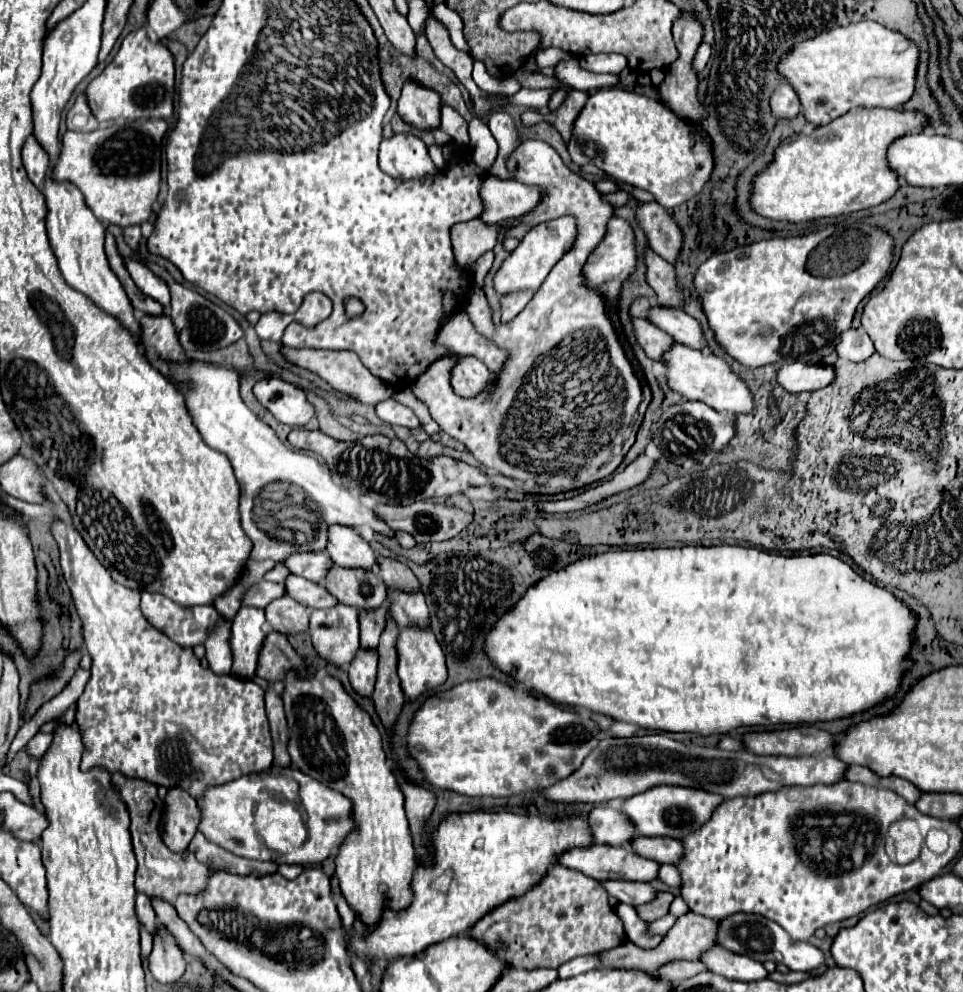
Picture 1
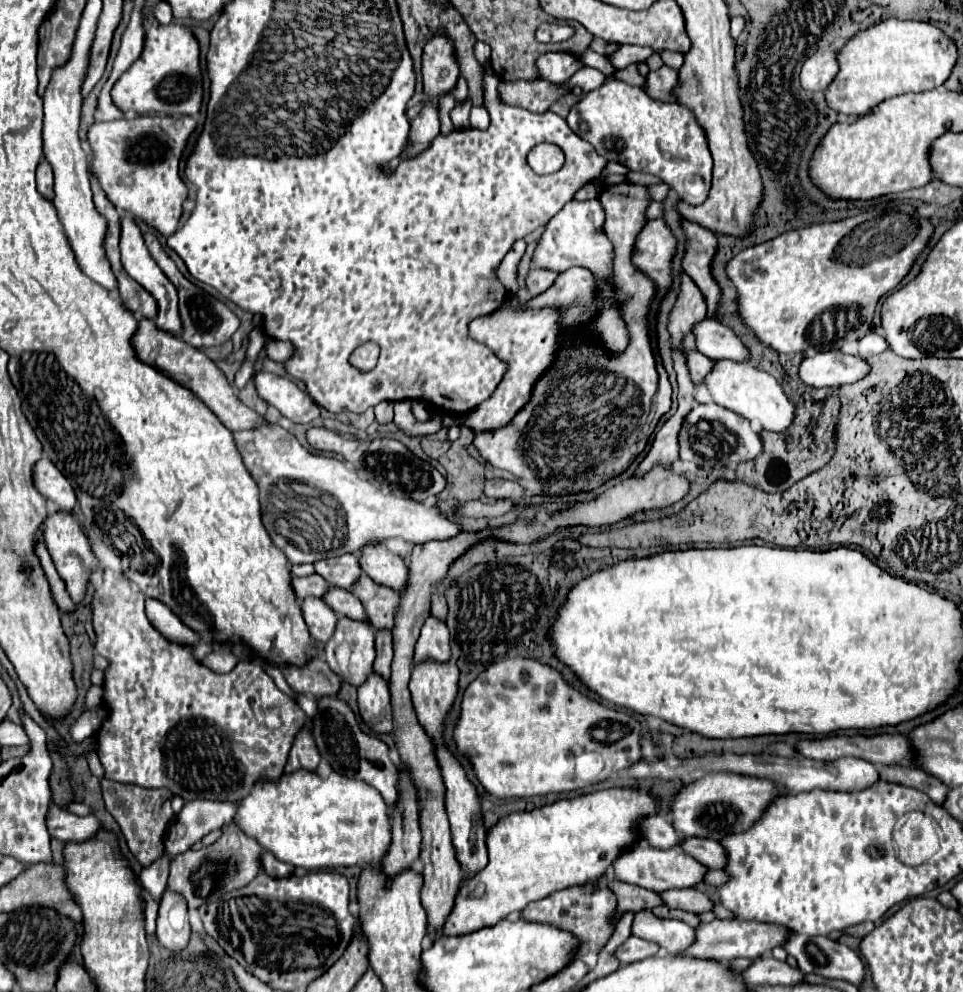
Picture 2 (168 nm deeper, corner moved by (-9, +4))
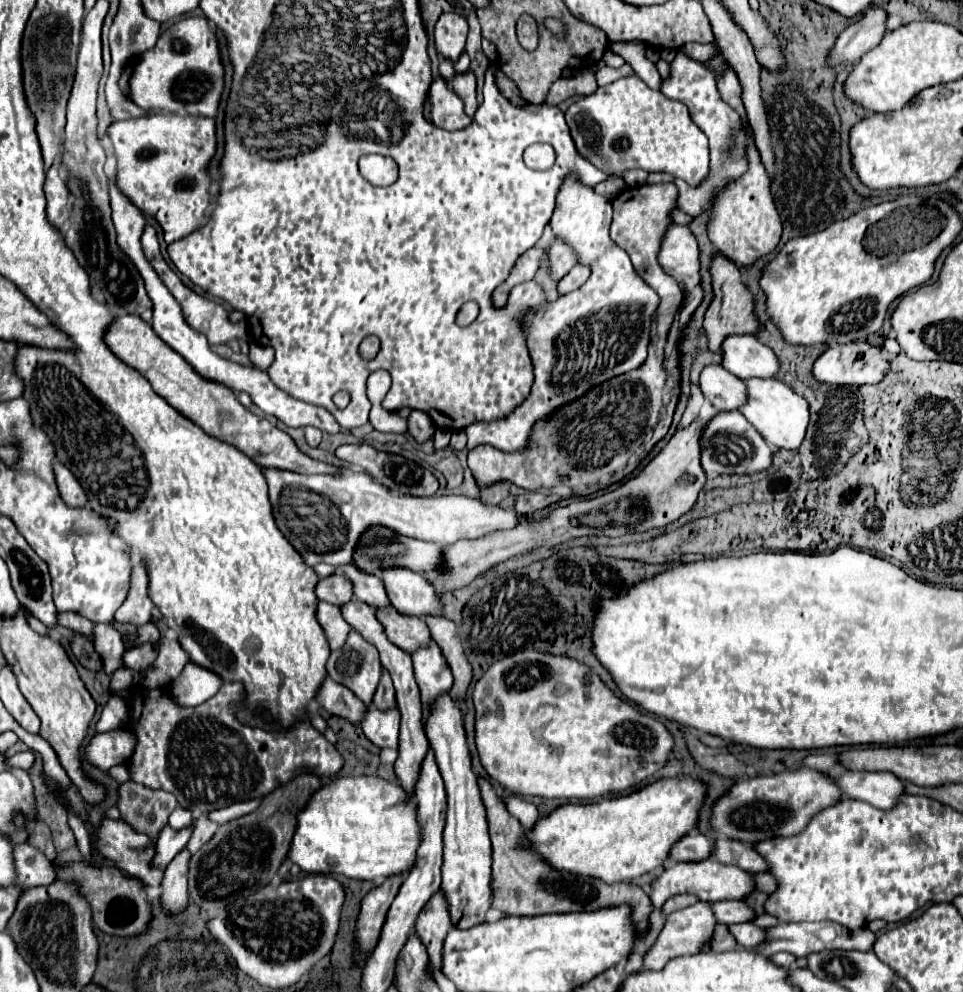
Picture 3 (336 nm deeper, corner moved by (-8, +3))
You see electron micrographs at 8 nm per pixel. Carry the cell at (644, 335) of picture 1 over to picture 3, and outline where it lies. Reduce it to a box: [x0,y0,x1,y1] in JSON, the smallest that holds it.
[700,365,748,411]

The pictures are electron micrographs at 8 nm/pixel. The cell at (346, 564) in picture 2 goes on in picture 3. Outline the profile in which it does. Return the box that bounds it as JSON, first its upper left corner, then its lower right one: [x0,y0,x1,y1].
[344,563,390,609]

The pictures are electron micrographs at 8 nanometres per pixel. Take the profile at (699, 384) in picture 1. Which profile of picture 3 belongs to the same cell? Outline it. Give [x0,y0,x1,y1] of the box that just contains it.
[740,379,810,451]

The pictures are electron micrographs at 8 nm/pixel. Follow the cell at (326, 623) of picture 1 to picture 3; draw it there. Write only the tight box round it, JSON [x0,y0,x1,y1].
[328,631,382,705]

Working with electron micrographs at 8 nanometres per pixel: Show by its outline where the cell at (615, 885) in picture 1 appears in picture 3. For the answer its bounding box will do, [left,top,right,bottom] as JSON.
[712,901,758,925]

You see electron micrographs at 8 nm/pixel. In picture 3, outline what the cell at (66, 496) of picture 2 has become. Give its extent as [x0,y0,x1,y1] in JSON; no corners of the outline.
[54,461,88,507]

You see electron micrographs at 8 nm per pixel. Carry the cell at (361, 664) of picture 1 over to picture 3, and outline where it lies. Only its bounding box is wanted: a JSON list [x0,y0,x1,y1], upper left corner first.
[362,707,400,749]

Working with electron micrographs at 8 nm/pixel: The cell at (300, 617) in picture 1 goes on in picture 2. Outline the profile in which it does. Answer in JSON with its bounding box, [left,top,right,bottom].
[301,598,337,642]

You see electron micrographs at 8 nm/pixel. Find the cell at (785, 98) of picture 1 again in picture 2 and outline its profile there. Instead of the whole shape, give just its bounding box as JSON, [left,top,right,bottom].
[799,48,837,92]

